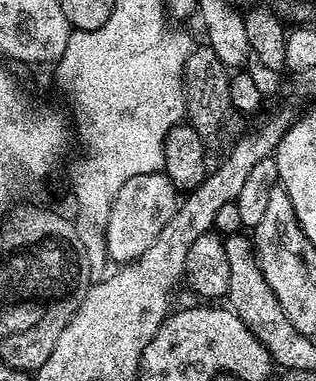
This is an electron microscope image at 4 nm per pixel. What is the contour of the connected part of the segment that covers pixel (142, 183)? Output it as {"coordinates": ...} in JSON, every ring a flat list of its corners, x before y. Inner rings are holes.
{"coordinates":[[166,172,158,174,146,174,145,176,133,176,133,180,125,180,125,185,111,205,105,241,107,244,107,258,115,261,115,264,126,264,135,261,142,256,147,248,161,235,161,230,175,214,181,203,180,191,176,190]]}

